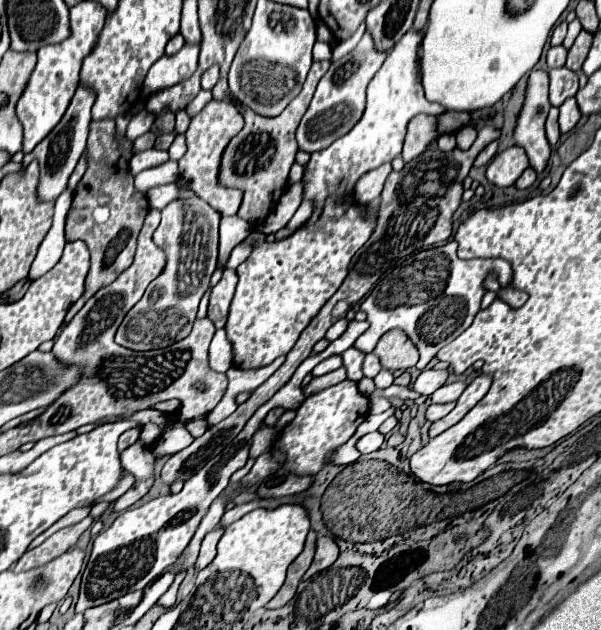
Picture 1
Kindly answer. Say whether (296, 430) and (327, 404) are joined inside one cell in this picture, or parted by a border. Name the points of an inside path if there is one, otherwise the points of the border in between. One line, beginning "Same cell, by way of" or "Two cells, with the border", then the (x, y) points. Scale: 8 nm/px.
Same cell, by way of (295, 435), (312, 434)

